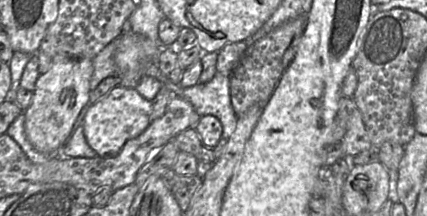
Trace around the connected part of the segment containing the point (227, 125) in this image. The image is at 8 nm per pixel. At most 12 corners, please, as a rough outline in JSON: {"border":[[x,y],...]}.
{"border":[[229,76],[179,89],[200,117],[220,120],[222,138],[233,134],[238,117]]}

